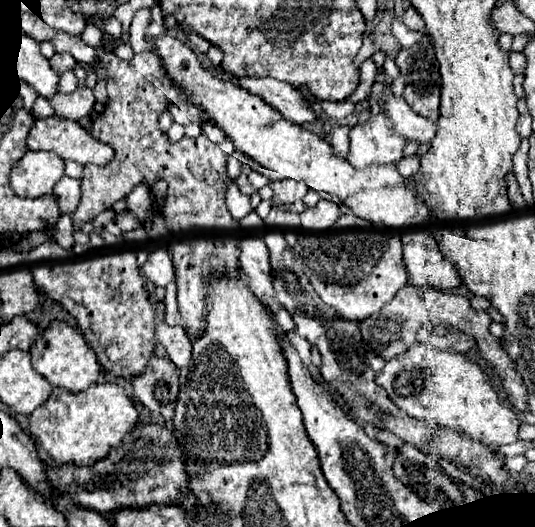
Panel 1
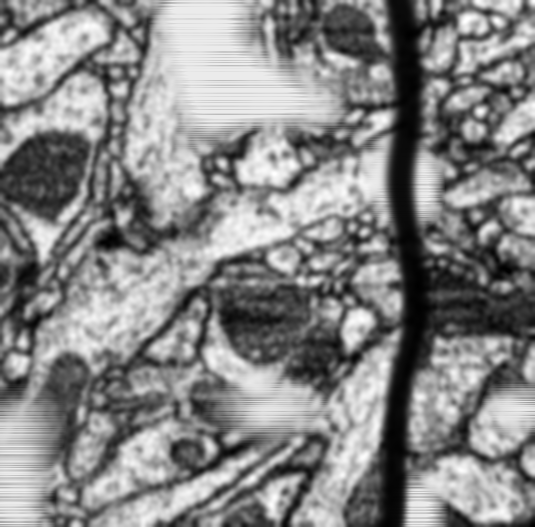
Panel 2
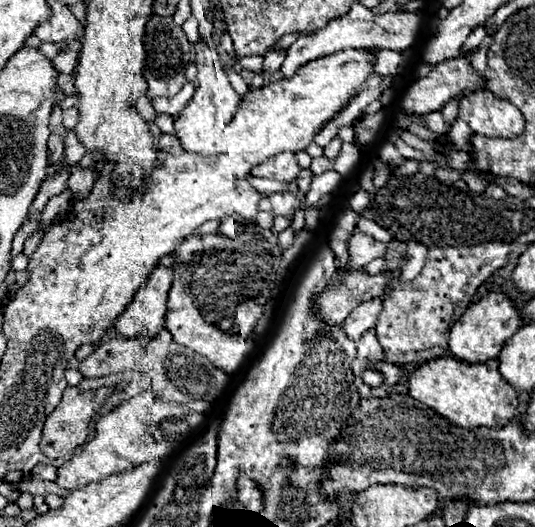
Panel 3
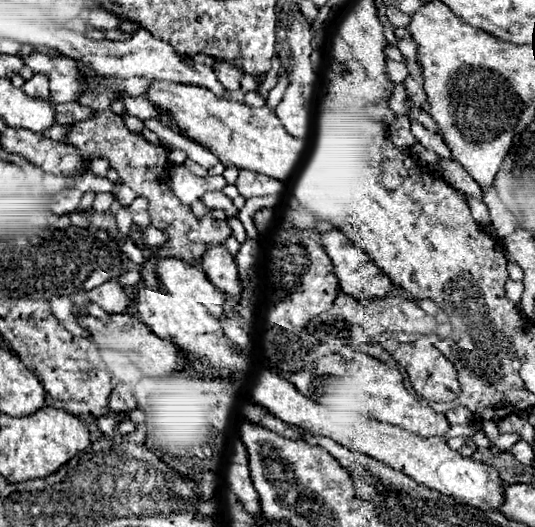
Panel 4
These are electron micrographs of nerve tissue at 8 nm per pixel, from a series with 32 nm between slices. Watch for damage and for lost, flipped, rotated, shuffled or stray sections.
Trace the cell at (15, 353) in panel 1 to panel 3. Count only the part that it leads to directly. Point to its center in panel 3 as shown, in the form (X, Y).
(523, 363)

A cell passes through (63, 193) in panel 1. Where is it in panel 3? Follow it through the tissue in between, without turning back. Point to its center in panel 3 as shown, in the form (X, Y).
(461, 136)

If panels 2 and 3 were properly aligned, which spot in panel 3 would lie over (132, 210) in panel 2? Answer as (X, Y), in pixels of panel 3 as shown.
(91, 184)

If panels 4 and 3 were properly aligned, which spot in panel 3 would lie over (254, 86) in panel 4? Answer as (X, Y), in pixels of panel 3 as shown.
(253, 65)

